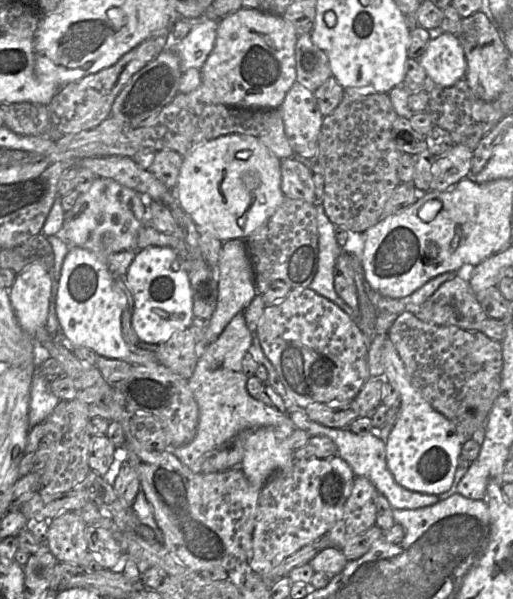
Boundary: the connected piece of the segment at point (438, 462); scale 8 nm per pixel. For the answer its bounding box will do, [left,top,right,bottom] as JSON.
[383,336,462,495]

